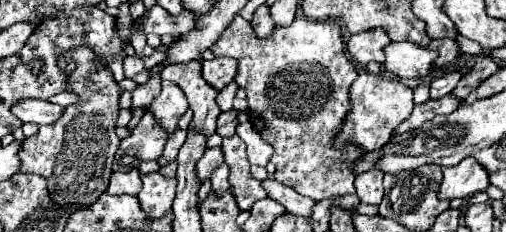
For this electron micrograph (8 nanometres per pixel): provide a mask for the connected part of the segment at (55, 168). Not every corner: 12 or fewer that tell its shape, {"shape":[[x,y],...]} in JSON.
{"shape":[[88,47],[58,123],[24,139],[20,173],[42,175],[68,213],[106,191],[120,89]]}

